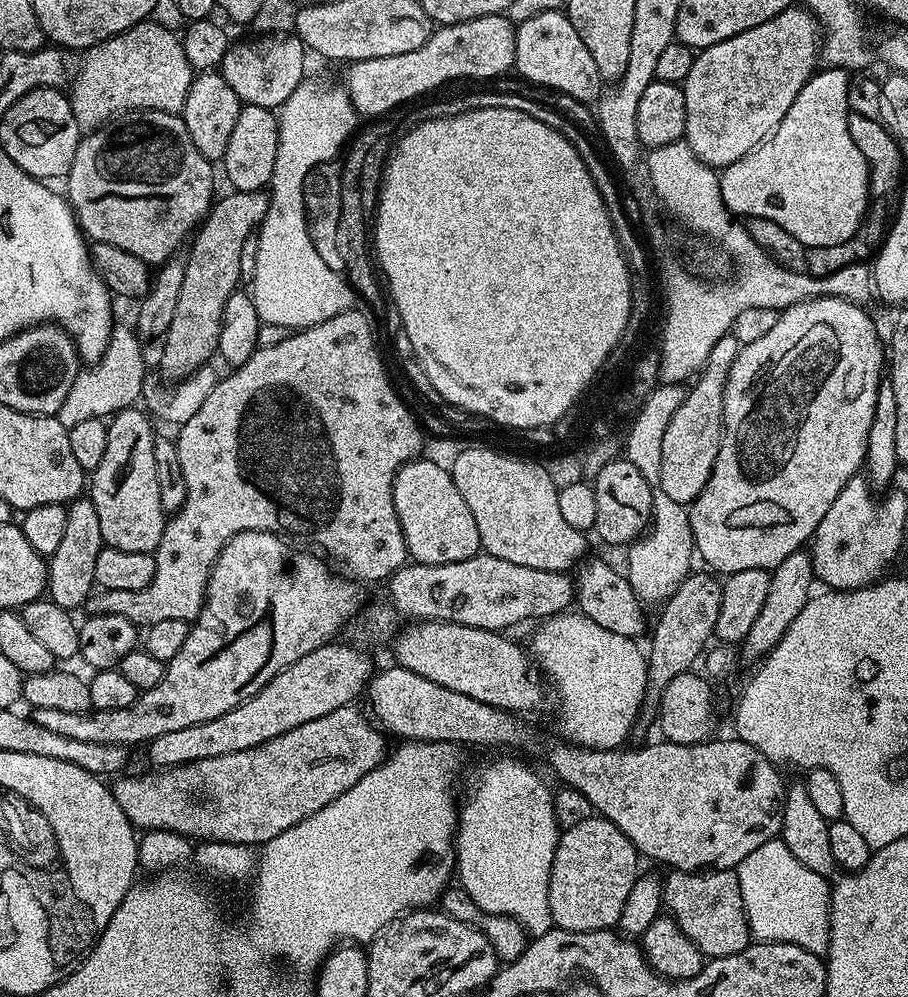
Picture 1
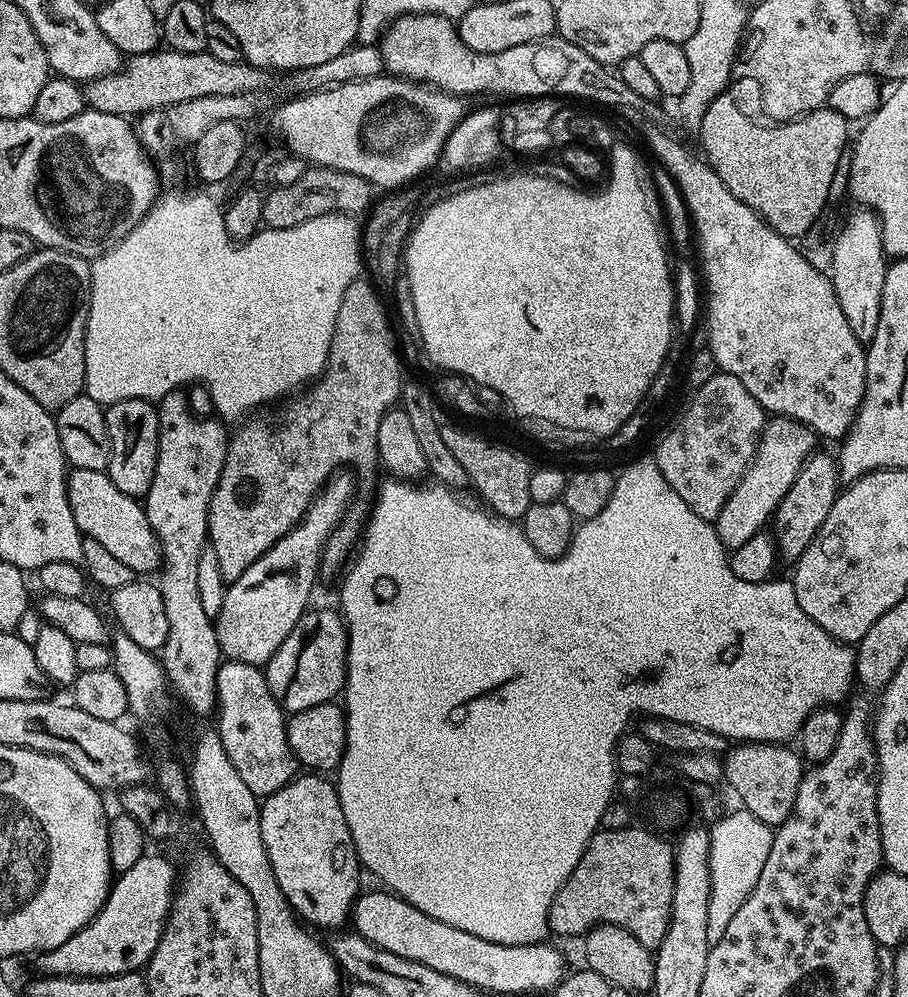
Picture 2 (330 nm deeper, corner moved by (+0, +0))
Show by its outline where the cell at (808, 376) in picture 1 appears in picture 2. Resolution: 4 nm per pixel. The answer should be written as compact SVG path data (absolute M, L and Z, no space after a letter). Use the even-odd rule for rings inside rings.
M772 418L765 423L756 456L714 521L716 533L725 549L731 550L742 546L742 542L750 542L750 538L765 527L764 523L773 519L776 507L782 498L786 498L786 490L794 486L794 478L798 478L802 466L817 447L816 443L818 440L812 429L796 420Z

